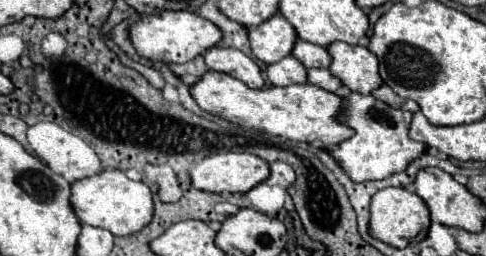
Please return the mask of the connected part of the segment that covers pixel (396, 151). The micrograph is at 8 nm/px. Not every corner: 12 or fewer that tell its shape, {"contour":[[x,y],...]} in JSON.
{"contour":[[351,92],[353,136],[331,150],[353,182],[383,180],[425,152],[411,112]]}

